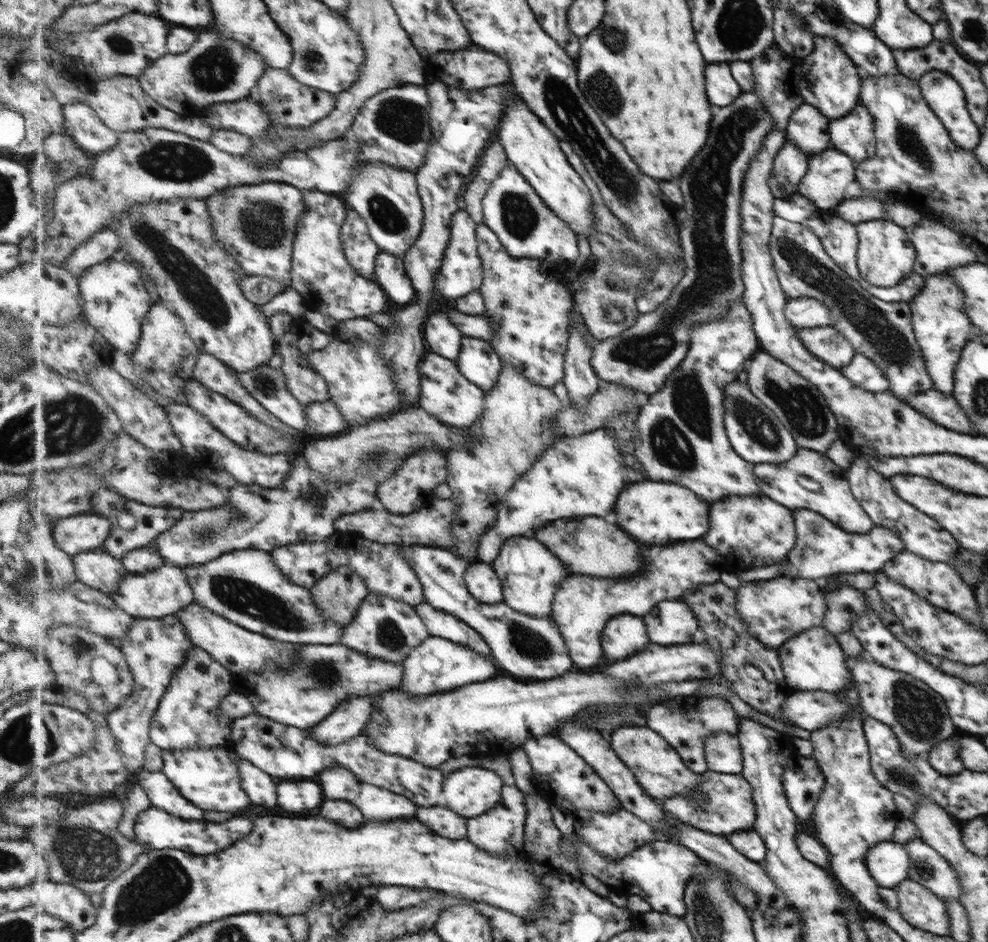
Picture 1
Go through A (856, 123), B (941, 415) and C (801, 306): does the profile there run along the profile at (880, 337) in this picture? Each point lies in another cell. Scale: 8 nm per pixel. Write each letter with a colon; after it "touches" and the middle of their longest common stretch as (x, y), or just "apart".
A: apart
B: touches (917, 394)
C: touches (818, 301)

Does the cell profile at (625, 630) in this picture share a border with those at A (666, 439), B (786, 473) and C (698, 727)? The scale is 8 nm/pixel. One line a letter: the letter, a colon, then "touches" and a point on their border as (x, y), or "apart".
A: apart
B: apart
C: apart

